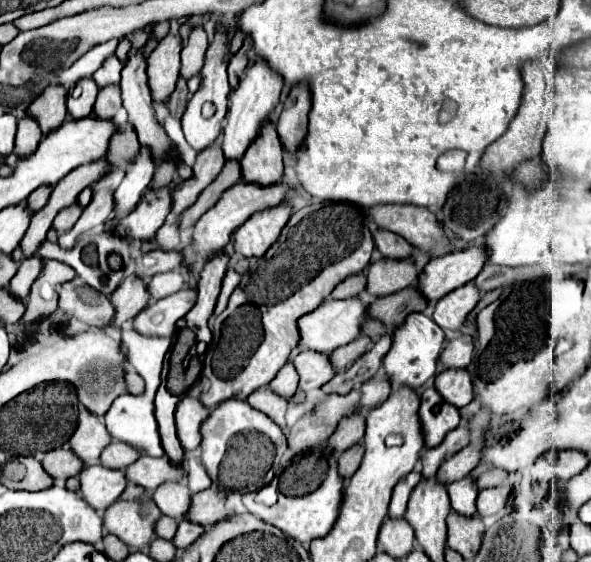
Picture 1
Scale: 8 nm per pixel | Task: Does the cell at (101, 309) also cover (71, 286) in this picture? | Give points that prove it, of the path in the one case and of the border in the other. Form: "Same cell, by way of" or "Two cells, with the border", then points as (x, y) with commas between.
Same cell, by way of (100, 310), (79, 306)

